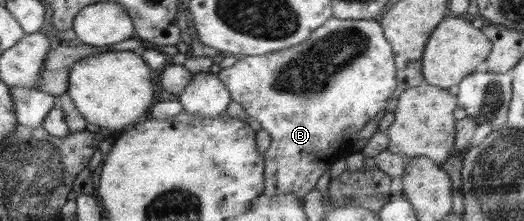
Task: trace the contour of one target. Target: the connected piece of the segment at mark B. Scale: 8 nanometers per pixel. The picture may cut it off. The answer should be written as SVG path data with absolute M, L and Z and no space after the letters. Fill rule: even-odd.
M336 17L330 18L330 22L322 24L318 30L314 30L314 34L306 42L302 42L302 44L298 44L294 48L277 50L256 56L241 57L234 65L220 69L216 74L217 78L220 82L224 83L225 88L231 95L231 99L242 106L242 109L248 116L258 120L261 128L270 135L270 147L263 154L265 158L265 187L263 188L263 195L271 197L292 193L298 195L302 200L310 190L315 188L319 176L322 176L326 171L330 171L330 166L334 162L338 162L340 158L346 158L350 153L358 152L355 151L354 144L359 140L353 141L349 136L353 136L357 131L362 130L363 126L367 126L367 122L373 116L376 116L381 110L388 108L388 104L390 104L388 96L394 94L397 86L397 81L395 80L396 71L397 68L390 43L386 40L384 31L380 28L378 22L374 22L374 20L340 20L340 18ZM337 140L339 140L339 146L335 148L334 144Z

